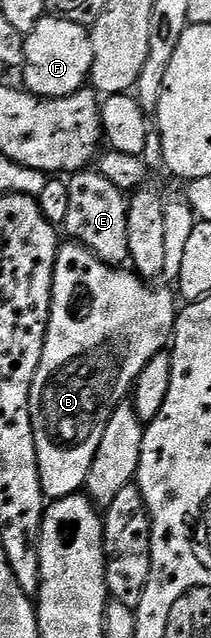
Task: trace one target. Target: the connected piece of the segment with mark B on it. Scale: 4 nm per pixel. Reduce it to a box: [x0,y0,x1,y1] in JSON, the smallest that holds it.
[30,240,178,500]

